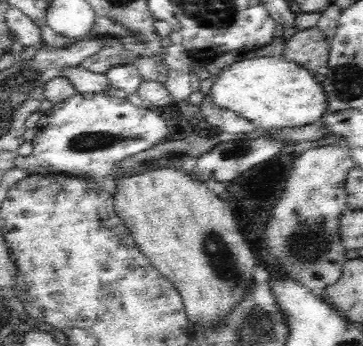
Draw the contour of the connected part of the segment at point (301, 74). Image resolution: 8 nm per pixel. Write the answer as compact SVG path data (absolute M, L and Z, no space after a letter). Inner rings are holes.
M254 56L234 62L220 72L210 92L214 103L236 112L260 130L304 128L322 121L328 112L328 93L321 78L283 56Z

